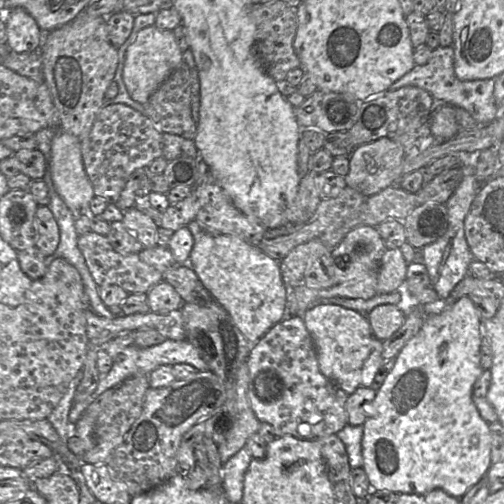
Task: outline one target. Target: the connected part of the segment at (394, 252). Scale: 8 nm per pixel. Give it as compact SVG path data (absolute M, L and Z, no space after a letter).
M400 248L387 249L382 256L377 276L378 294L396 292L406 279L408 265Z

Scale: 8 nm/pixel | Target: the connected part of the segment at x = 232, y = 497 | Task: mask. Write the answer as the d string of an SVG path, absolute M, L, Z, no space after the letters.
M246 447L240 449L222 466L222 486L229 501L241 503L244 490L244 476L252 460Z

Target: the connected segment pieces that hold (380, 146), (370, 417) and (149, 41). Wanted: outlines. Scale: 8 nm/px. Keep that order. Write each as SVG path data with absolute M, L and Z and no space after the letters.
M389 138L360 145L349 155L345 182L366 197L378 194L401 179L403 159L402 145Z
M468 296L458 299L449 308L436 315L427 316L421 329L401 349L395 359L395 364L381 387L376 391L376 396L366 412L366 420L363 424L362 456L363 468L368 477L372 491L388 490L395 493L423 494L426 495L434 489L442 489L455 498L463 495L477 484L485 475L491 463L492 436L487 423L479 414L472 401L472 390L475 381L483 371L480 365L480 346L482 322L480 316Z
M149 26L140 30L135 41L126 51L123 82L129 96L140 104L146 104L154 91L183 61L175 36L170 30L160 30L156 26Z

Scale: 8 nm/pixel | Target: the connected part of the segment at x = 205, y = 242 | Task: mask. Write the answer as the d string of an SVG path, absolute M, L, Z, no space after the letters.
M194 220L188 224L194 245L188 265L212 297L230 315L243 336L255 345L286 314L289 289L284 285L279 261L234 235L205 231Z

